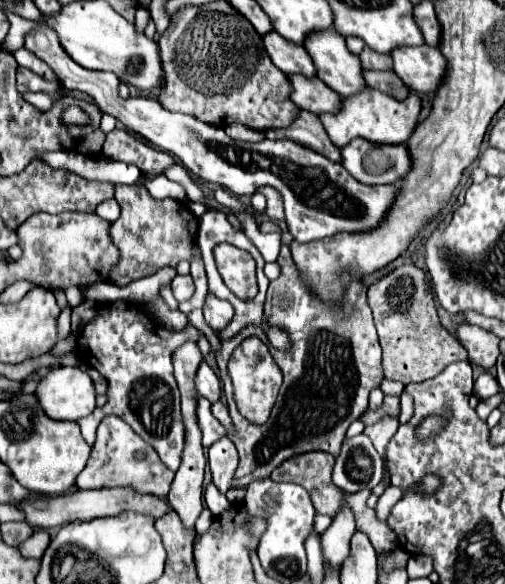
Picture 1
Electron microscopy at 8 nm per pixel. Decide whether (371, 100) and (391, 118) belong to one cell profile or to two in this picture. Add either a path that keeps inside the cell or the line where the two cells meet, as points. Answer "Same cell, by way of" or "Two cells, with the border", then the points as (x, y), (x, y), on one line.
Same cell, by way of (380, 109)

